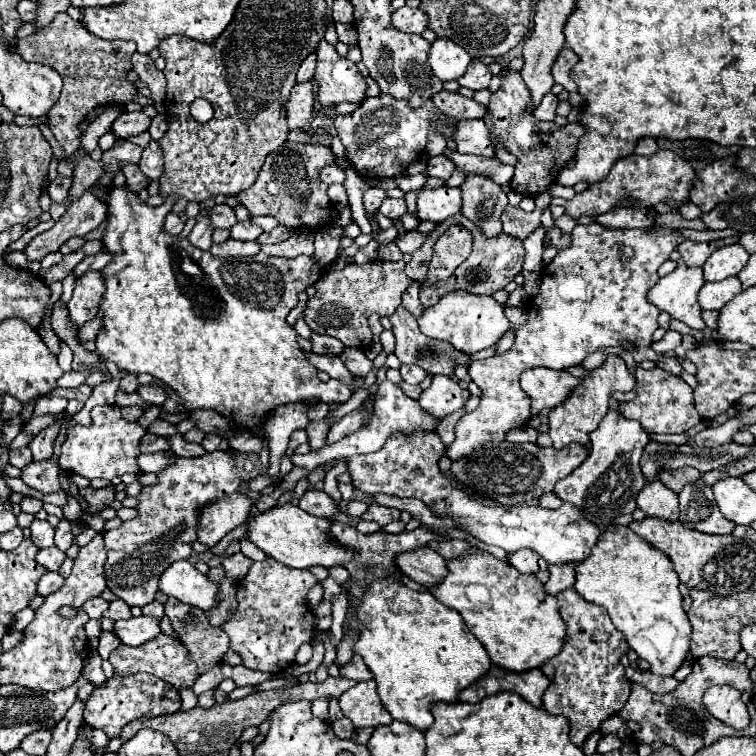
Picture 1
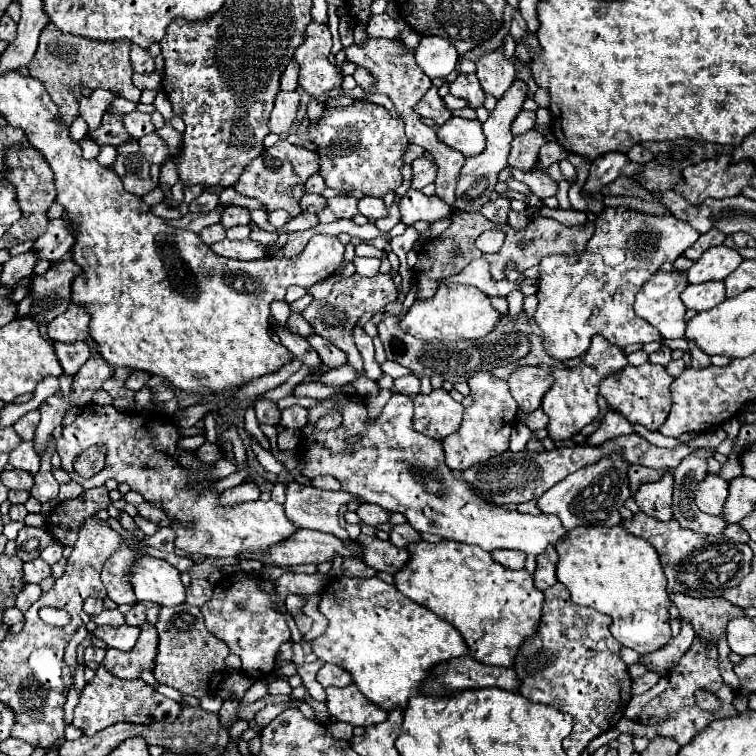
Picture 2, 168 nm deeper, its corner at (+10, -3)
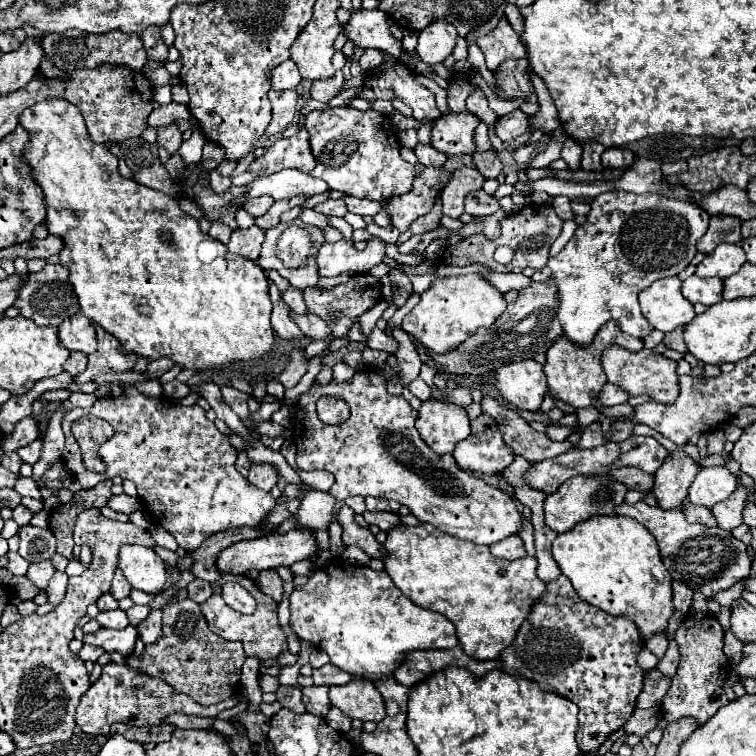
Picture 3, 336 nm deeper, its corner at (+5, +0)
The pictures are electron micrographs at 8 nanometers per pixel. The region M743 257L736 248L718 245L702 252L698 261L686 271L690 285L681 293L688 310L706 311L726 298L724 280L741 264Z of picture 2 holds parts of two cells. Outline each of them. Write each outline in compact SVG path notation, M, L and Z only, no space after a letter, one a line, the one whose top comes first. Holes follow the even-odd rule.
M718 245L702 252L698 261L686 271L690 284L706 281L725 280L741 264L743 257L736 248Z
M724 280L687 285L680 298L688 310L692 309L700 312L713 309L713 307L717 307L725 301L726 288Z

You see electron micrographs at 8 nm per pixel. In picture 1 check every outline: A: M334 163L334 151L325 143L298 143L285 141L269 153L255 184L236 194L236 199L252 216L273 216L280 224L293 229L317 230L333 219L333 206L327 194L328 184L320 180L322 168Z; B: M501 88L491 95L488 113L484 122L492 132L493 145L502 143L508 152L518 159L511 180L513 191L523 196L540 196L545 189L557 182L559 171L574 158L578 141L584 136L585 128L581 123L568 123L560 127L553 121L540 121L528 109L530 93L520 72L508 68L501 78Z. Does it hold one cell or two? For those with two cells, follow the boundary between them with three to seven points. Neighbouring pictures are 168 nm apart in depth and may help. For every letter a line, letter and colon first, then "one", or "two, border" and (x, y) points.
A: one
B: one

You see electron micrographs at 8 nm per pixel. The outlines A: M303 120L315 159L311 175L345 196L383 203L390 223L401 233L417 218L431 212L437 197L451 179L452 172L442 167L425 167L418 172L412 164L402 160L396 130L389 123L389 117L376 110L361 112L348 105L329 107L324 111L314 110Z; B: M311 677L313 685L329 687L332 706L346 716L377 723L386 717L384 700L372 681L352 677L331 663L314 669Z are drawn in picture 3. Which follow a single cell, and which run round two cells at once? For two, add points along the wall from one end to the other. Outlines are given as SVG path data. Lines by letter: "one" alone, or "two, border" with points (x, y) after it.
A: two, border (418, 172), (407, 191), (398, 195), (392, 195), (383, 203)
B: two, border (353, 677), (346, 683), (329, 687)

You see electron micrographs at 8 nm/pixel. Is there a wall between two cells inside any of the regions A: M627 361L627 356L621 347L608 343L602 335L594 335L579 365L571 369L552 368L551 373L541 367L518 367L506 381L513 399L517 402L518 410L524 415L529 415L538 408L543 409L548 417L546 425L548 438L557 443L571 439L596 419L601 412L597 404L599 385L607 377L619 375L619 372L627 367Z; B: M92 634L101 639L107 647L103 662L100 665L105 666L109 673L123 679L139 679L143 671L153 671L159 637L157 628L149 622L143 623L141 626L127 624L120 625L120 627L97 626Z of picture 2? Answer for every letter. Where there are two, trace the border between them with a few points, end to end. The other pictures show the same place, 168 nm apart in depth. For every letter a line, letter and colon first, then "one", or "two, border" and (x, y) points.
A: two, border (551, 373), (552, 383), (544, 393), (540, 407)
B: two, border (140, 626), (136, 641), (129, 650), (107, 648)

